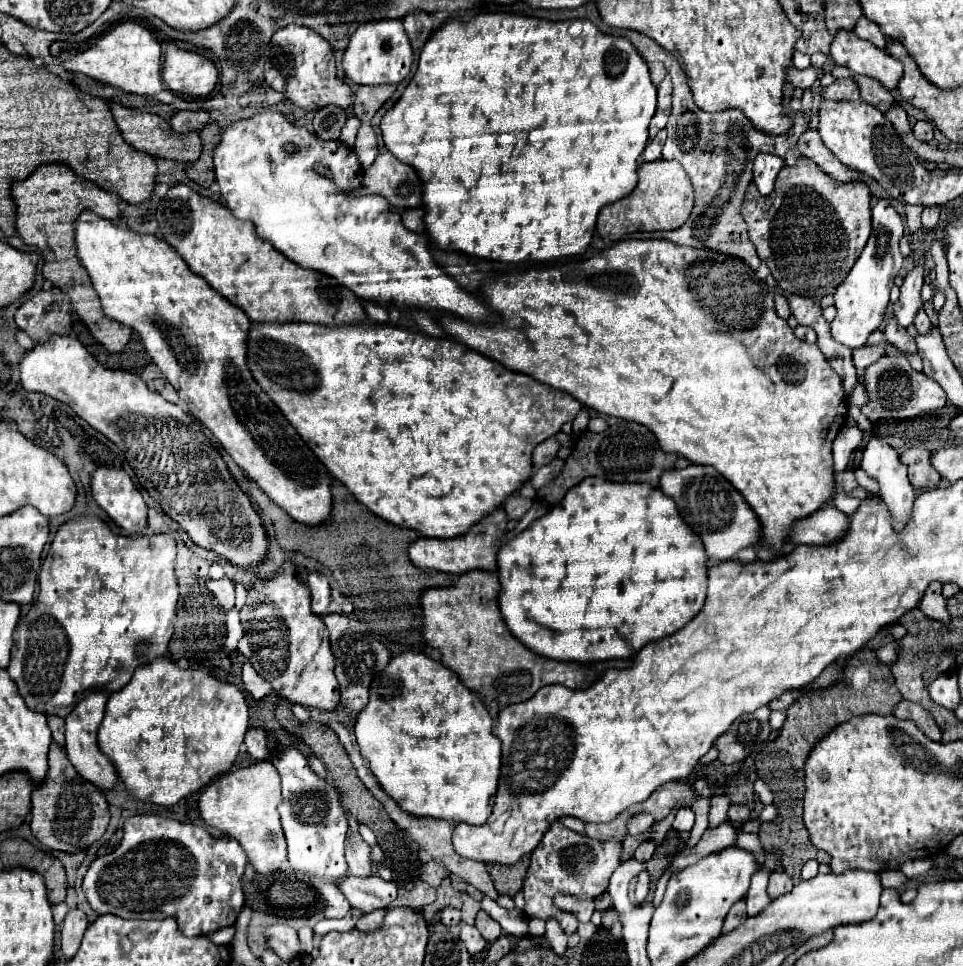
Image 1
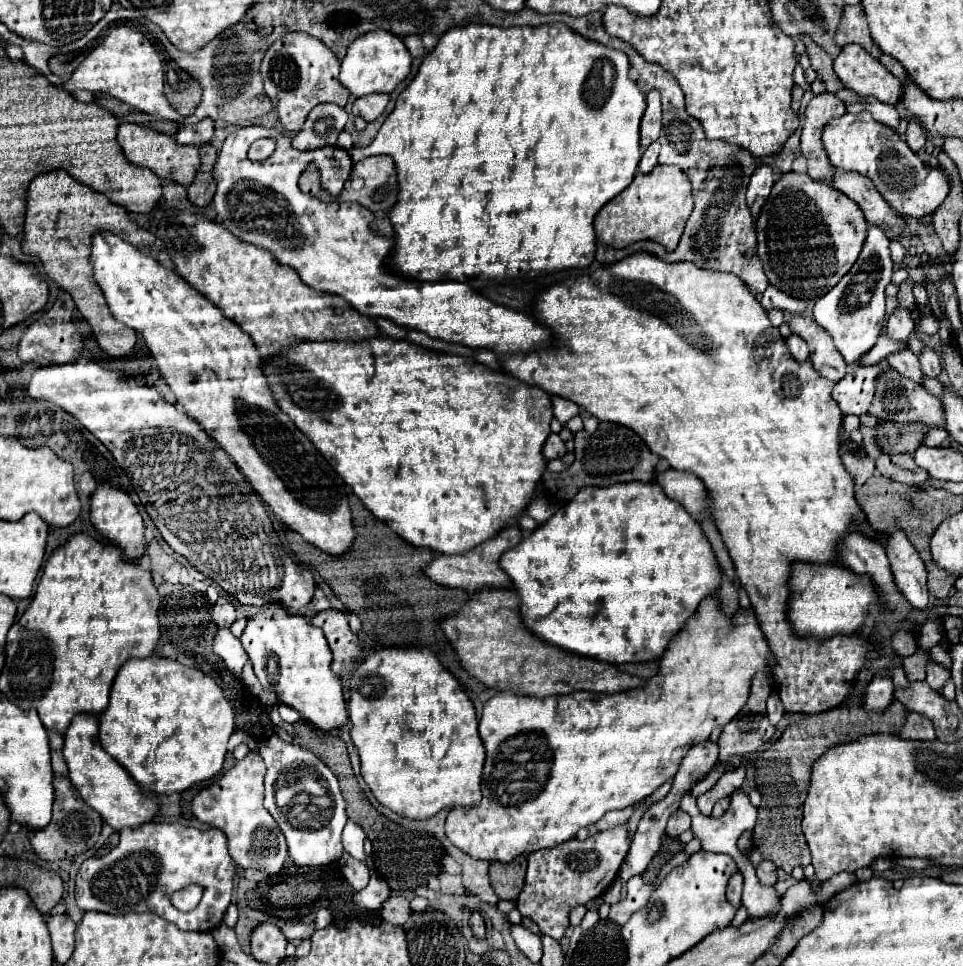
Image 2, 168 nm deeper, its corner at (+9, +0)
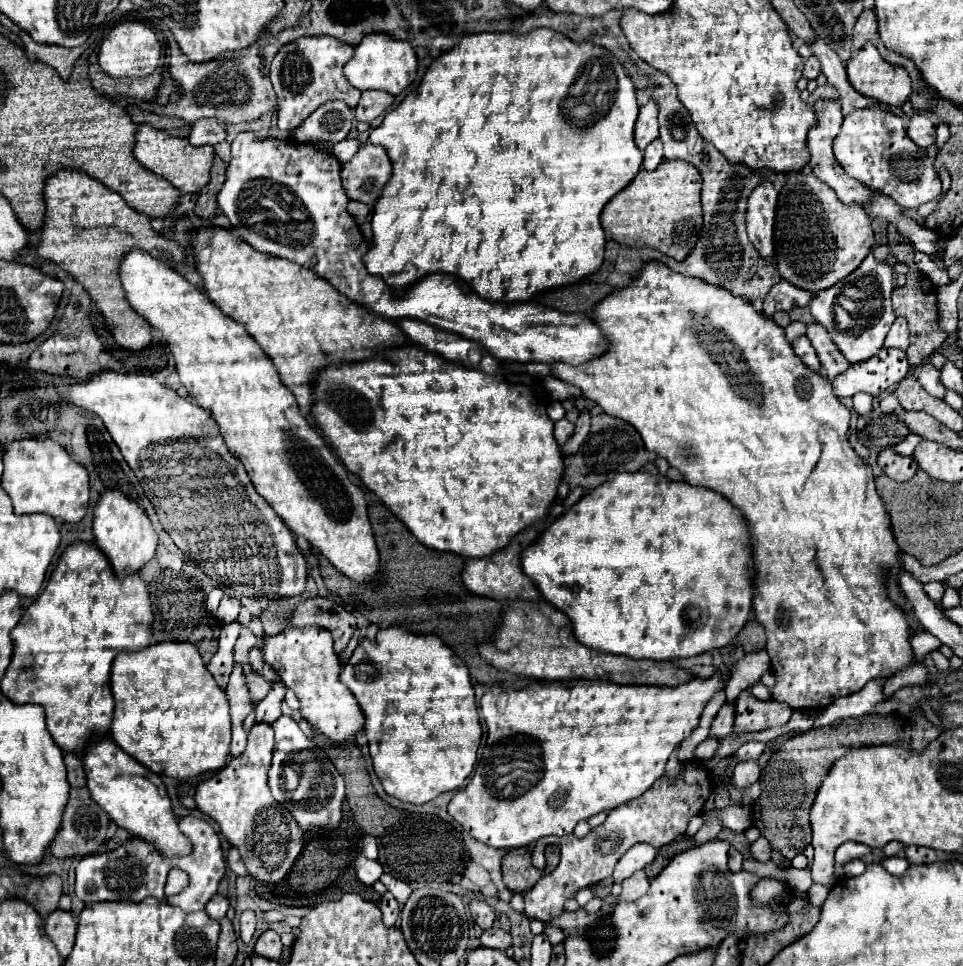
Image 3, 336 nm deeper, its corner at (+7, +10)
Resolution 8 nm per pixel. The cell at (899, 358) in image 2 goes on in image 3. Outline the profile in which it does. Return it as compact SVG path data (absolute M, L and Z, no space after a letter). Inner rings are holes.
M922 363L922 365L910 365L910 373L918 379L918 383L932 395L932 397L944 397L946 387L940 383L940 371L930 365L930 363Z

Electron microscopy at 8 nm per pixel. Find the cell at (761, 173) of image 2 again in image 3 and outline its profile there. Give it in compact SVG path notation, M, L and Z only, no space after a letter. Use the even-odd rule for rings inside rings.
M760 181L754 193L748 197L748 209L746 209L748 237L764 259L774 259L772 229L774 229L776 199L778 193L770 181Z

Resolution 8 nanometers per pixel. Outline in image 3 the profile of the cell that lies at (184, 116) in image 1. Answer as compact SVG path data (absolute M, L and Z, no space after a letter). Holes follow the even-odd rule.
M200 119L190 125L188 141L192 145L216 145L226 139L226 129L216 119Z

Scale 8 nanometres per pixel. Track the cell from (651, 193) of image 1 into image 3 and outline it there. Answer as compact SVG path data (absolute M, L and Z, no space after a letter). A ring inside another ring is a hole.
M662 161L658 169L640 169L628 187L616 193L602 209L600 221L606 233L622 245L642 247L648 245L682 261L696 243L696 221L698 231L702 225L700 209L700 187L702 177L698 169L686 161Z

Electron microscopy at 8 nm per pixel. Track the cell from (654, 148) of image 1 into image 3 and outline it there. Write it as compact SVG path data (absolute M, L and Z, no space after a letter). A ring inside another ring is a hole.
M654 139L646 149L644 149L644 169L646 171L654 171L660 161L662 161L662 139Z

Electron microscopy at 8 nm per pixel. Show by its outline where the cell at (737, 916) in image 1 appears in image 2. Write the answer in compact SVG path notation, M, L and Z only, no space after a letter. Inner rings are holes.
M736 871L736 873L730 877L726 897L728 897L728 901L730 901L734 907L740 907L740 897L742 897L742 873L740 873L740 871Z

